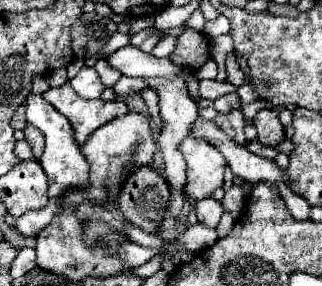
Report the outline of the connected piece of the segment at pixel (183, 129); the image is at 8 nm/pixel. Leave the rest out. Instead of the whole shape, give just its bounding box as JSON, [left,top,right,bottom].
[146,79,198,193]

